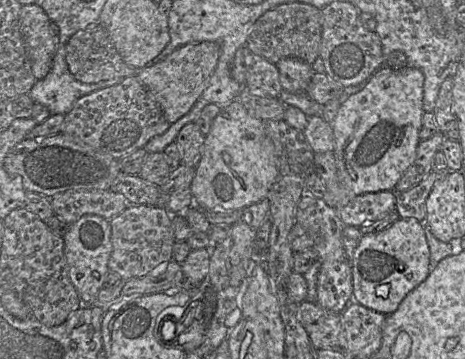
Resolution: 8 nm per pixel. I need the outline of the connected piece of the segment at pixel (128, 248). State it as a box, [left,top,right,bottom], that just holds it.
[108,205,175,280]

